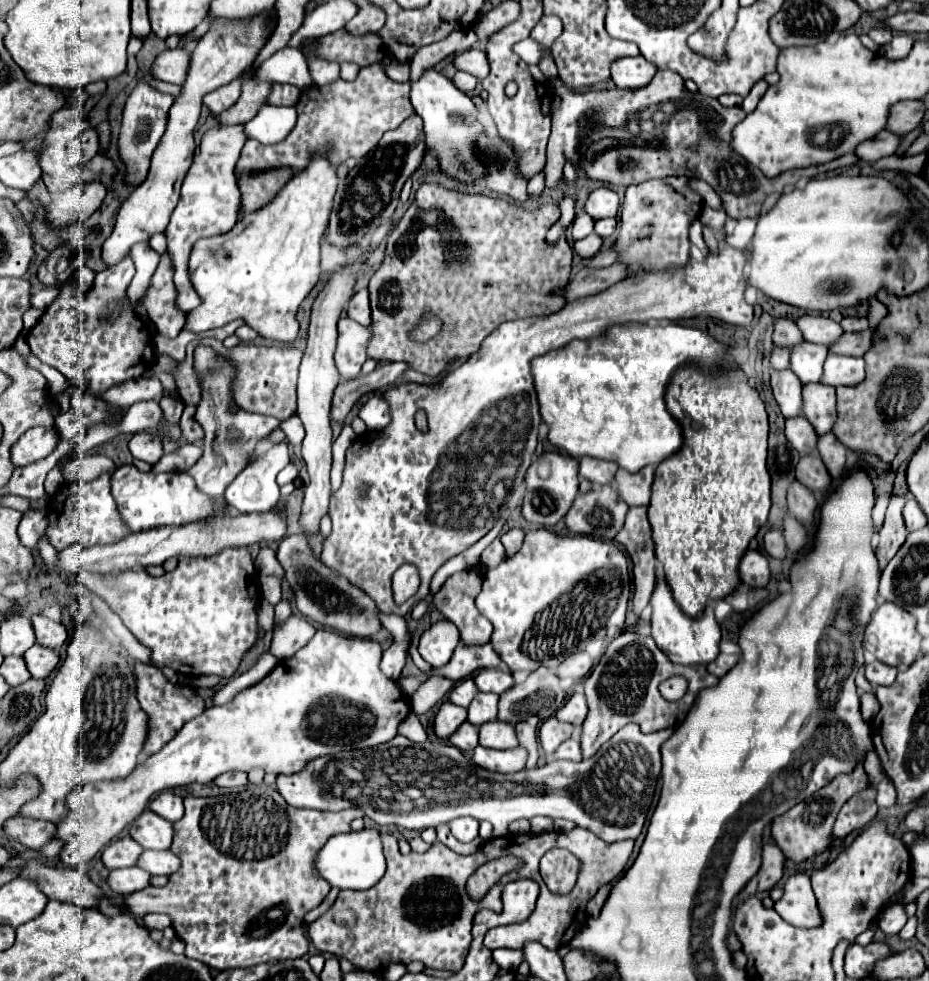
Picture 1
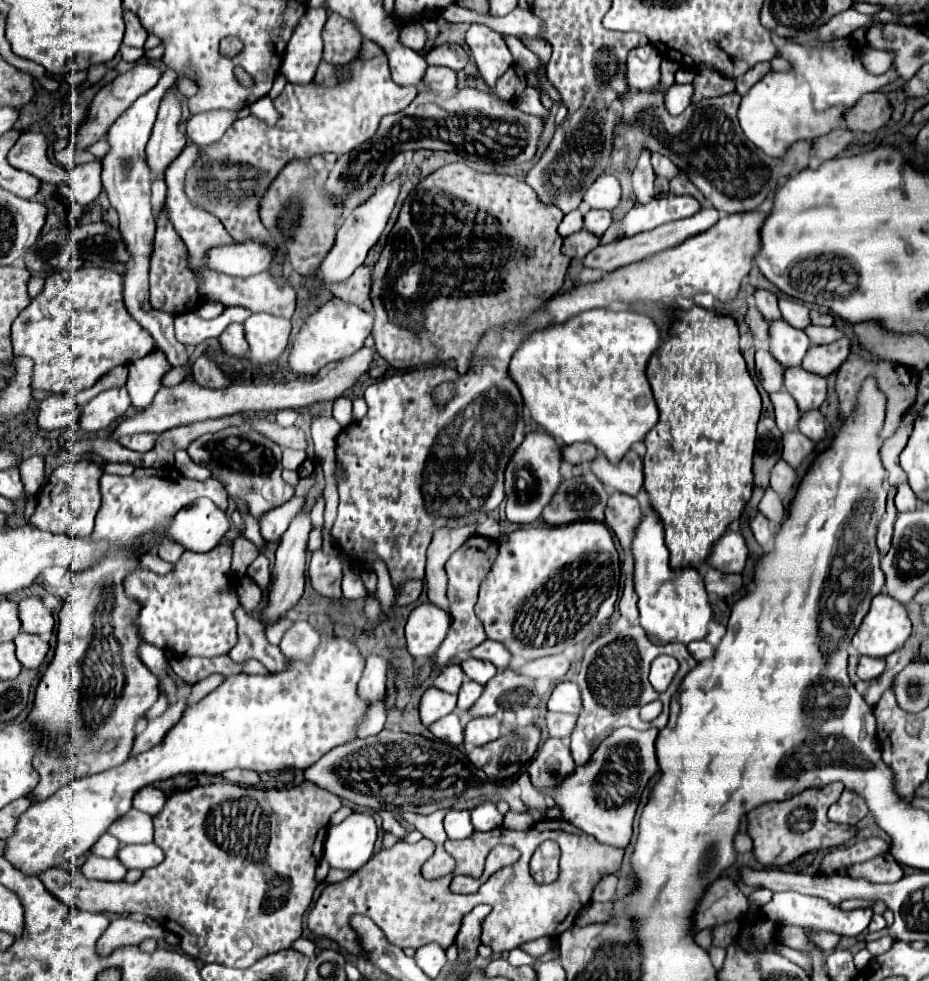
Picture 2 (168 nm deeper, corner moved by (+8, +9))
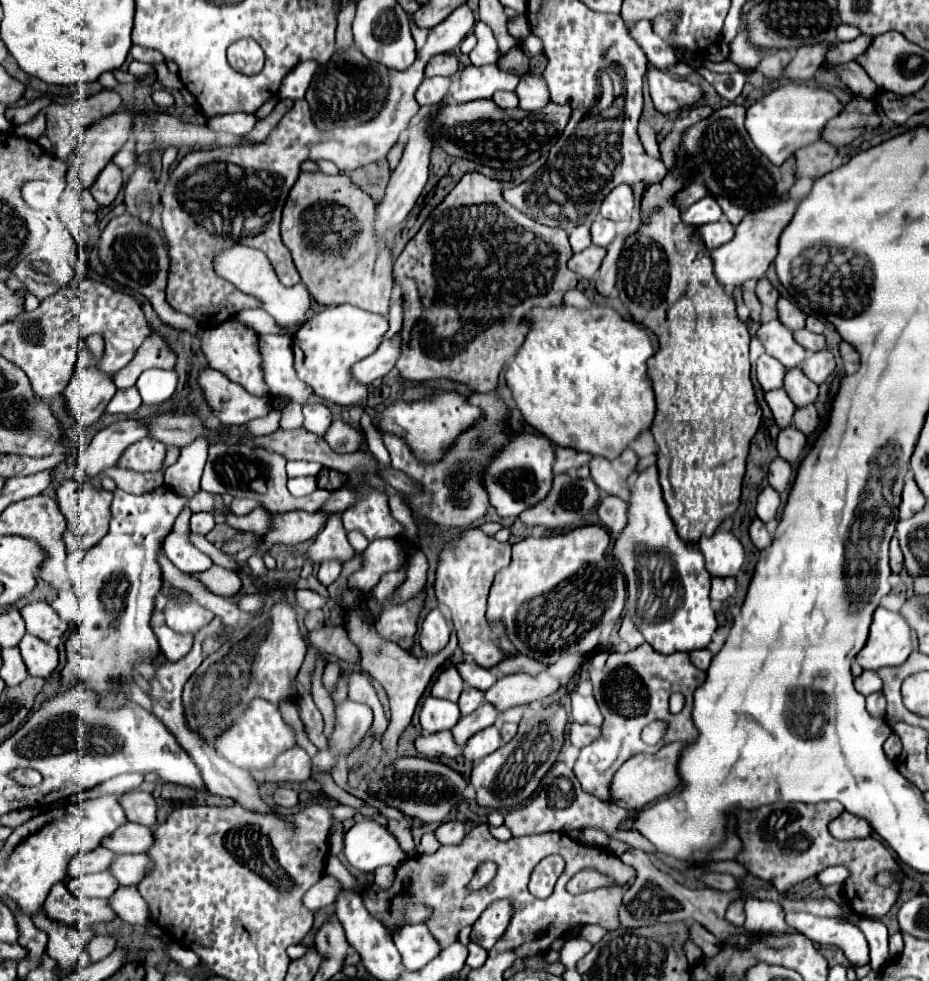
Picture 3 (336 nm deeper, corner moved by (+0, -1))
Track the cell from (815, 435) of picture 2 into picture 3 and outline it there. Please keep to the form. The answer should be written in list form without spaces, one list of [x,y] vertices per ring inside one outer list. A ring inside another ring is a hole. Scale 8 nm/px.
[[[807,405],[807,407],[797,409],[797,411],[795,411],[795,417],[793,417],[793,425],[795,425],[801,433],[805,433],[807,437],[811,437],[811,435],[819,429],[819,425],[821,425],[815,405]]]

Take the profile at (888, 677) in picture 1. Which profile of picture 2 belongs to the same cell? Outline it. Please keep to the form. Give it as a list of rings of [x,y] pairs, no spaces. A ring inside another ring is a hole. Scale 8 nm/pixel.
[[[859,657],[859,665],[857,665],[857,677],[863,681],[875,679],[883,673],[885,669],[885,661],[883,659],[875,659],[875,657]]]

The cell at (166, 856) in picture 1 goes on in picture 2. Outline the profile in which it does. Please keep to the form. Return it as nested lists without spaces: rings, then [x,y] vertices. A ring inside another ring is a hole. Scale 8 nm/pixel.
[[[155,843],[147,845],[125,845],[117,851],[117,859],[127,867],[127,869],[151,869],[163,861],[163,851]]]

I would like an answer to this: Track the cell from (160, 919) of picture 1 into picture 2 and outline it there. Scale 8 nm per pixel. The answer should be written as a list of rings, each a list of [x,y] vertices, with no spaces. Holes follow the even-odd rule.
[[[111,917],[111,925],[101,935],[97,949],[101,957],[109,957],[109,953],[119,947],[141,945],[145,939],[155,939],[157,943],[163,943],[165,937],[167,933],[159,925],[151,925],[147,921],[135,923],[127,917]]]

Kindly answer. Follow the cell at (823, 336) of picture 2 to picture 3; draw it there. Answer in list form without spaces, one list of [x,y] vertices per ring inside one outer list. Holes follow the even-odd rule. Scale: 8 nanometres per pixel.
[[[807,329],[795,331],[793,337],[795,337],[795,341],[797,341],[799,345],[803,345],[809,353],[823,351],[823,349],[827,347],[827,343],[825,343],[825,335],[817,335],[817,333],[811,333],[811,331],[807,331]]]

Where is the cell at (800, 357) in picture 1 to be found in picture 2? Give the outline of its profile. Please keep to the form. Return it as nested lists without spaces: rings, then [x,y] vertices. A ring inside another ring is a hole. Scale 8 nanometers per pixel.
[[[783,319],[771,321],[769,351],[781,365],[785,365],[785,367],[801,365],[807,349],[809,349],[809,337],[801,329],[791,327]]]

